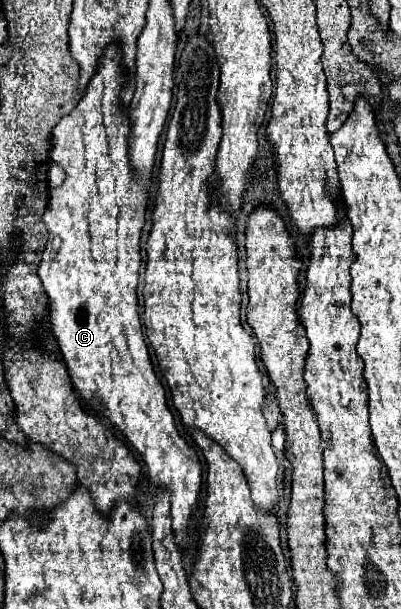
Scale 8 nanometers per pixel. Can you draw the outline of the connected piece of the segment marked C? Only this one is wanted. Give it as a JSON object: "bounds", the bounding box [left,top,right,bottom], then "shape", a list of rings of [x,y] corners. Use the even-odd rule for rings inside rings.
{"bounds":[39,49,201,547],"shape":[[[105,49],[105,57],[101,57],[101,69],[97,69],[97,77],[89,81],[85,97],[81,97],[77,107],[69,115],[61,117],[51,131],[49,157],[53,163],[65,169],[65,181],[61,187],[51,189],[49,205],[43,213],[49,239],[39,265],[39,279],[49,297],[53,335],[69,367],[73,387],[91,411],[107,417],[141,453],[153,487],[163,487],[171,495],[173,531],[177,543],[183,547],[187,543],[187,523],[197,505],[201,489],[201,463],[195,449],[187,445],[175,427],[173,415],[165,401],[165,389],[153,371],[141,333],[135,289],[139,281],[139,237],[145,223],[147,193],[141,189],[133,167],[129,165],[129,109],[117,103],[121,81],[125,81],[125,73],[121,73],[121,57],[117,57],[117,49]]]}

